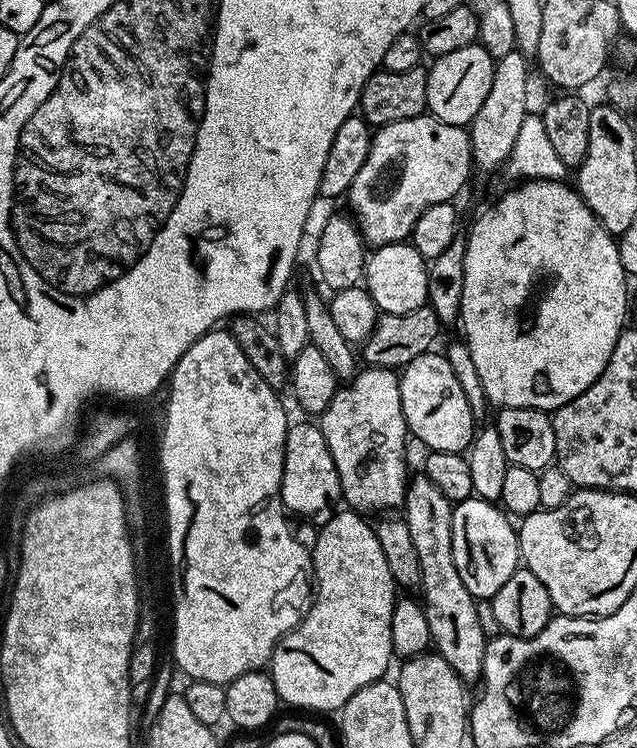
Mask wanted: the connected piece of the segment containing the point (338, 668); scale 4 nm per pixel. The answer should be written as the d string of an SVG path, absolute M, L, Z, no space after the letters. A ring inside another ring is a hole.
M328 518L319 525L320 533L316 536L316 545L311 545L312 554L312 571L314 573L314 595L311 597L310 603L305 611L303 620L278 641L276 648L272 651L272 659L270 661L270 675L274 686L276 687L276 695L281 701L284 700L288 704L293 704L293 709L307 710L312 714L324 714L320 712L332 712L344 707L344 703L350 697L362 690L362 686L373 684L376 680L381 679L385 675L384 672L388 668L388 663L394 660L394 649L392 639L390 638L390 618L394 614L394 606L398 599L398 589L394 578L390 574L390 566L386 566L386 554L382 554L382 546L378 546L378 538L376 537L376 529L371 523L367 524L367 519L356 518L360 520L334 520Z

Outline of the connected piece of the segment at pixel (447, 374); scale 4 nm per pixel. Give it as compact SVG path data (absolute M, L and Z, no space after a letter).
M433 350L423 352L418 358L404 365L399 373L402 394L402 414L408 423L409 433L425 444L425 449L433 452L463 453L474 439L474 421L470 402L450 370L447 355Z

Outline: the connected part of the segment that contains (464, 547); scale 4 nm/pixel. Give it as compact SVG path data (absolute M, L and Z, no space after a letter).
M473 494L466 500L461 500L452 510L452 541L454 542L454 567L462 578L462 583L477 600L491 600L507 580L521 567L520 546L517 531L507 522L503 507L497 506L491 500L481 500Z

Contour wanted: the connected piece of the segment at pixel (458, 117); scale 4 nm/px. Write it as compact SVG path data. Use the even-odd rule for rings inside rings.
M477 42L454 50L454 54L437 56L431 63L432 68L427 69L427 111L437 120L447 124L471 125L474 114L478 114L478 106L482 106L486 94L490 94L490 82L494 67L492 56L484 49L483 44Z

